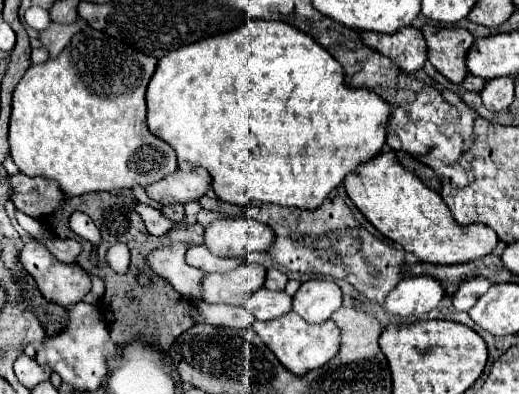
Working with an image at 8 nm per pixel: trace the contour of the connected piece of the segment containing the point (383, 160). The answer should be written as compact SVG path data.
M393 151L381 153L349 173L345 177L345 191L353 205L381 235L393 243L399 243L407 253L415 255L423 263L455 265L475 261L493 253L499 243L491 227L477 223L467 227L457 225L441 195L425 187L413 173L403 169L395 161Z

